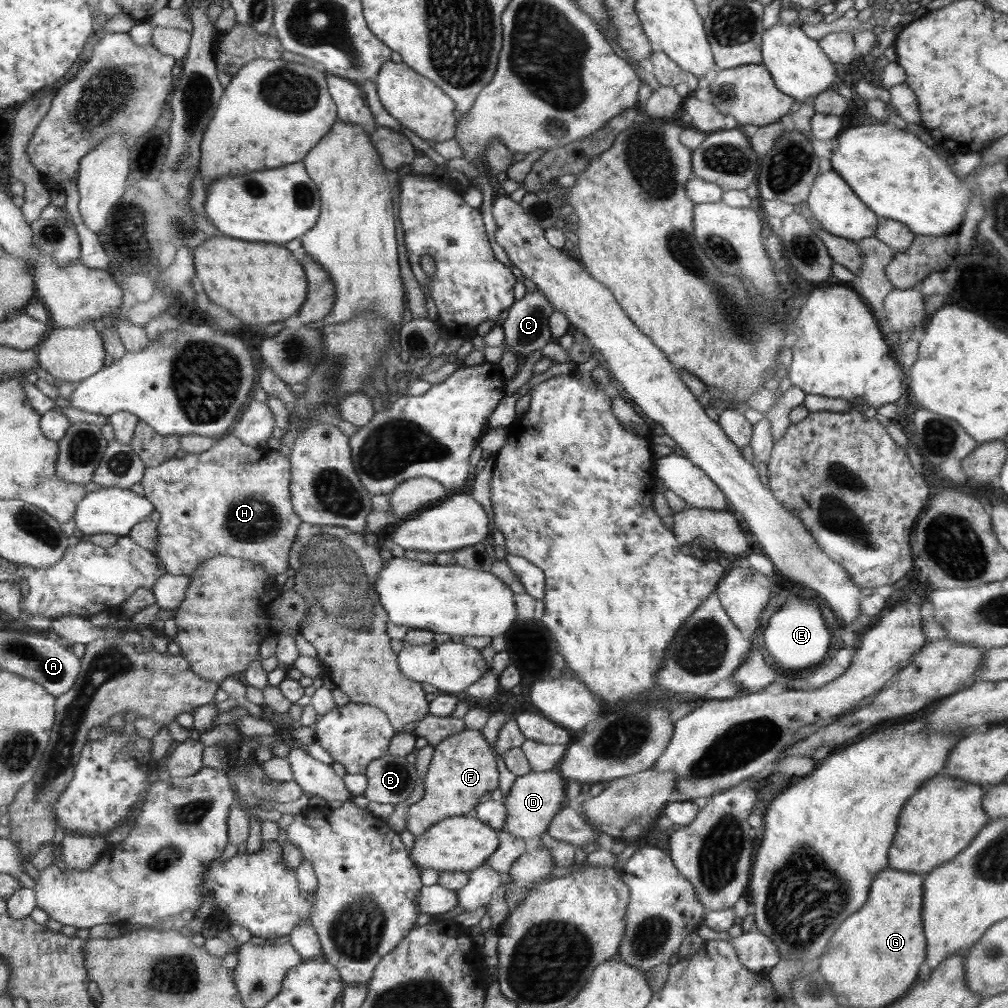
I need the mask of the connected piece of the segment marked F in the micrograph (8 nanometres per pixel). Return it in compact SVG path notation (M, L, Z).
M464 729L434 747L434 756L426 774L423 798L410 805L405 828L415 837L424 834L440 820L459 815L473 815L480 798L499 786L499 770L493 751L480 731Z

